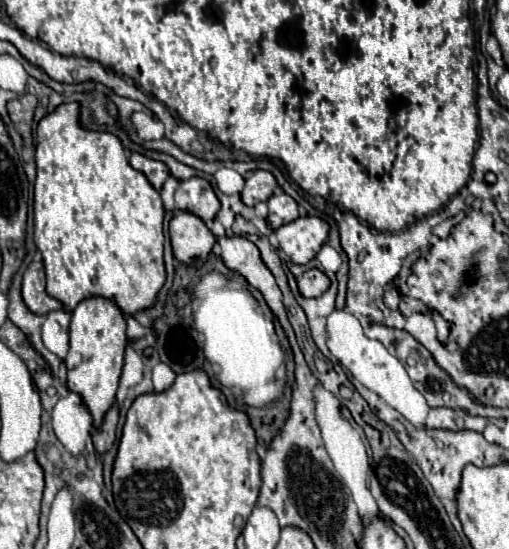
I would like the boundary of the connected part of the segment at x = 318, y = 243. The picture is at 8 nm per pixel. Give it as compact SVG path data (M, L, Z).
M318 216L296 218L292 224L284 224L276 230L280 250L284 250L294 264L308 264L326 244L328 234L328 222Z

